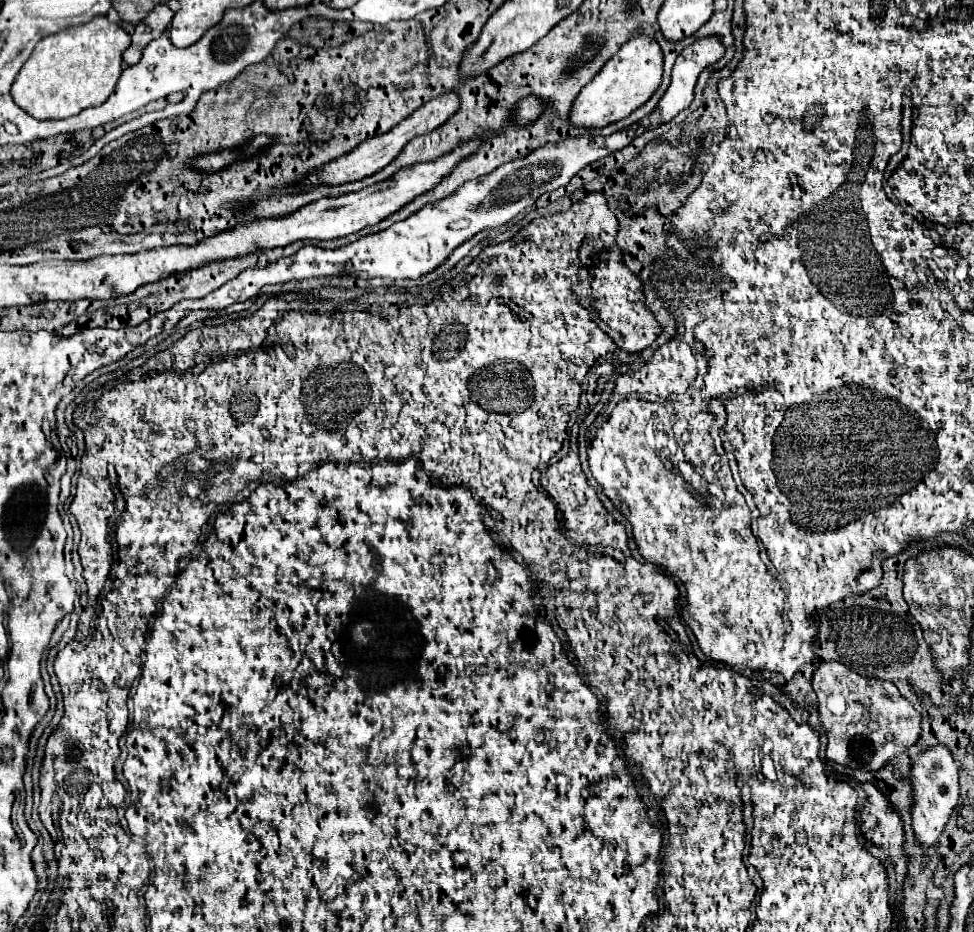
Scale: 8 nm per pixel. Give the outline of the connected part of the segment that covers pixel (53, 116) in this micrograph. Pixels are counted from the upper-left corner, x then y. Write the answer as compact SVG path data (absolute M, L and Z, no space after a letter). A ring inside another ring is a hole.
M94 16L90 22L60 30L50 34L38 42L32 56L20 68L14 84L12 84L12 98L14 102L38 120L58 120L70 118L80 114L86 108L98 106L106 102L106 98L114 92L114 86L122 72L122 52L130 46L130 34L120 26L110 22L106 16Z

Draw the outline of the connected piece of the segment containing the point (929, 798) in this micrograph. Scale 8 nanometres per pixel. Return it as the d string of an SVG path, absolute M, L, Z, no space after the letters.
M932 746L924 754L914 760L914 806L912 806L912 822L914 832L922 844L932 846L938 842L944 824L948 822L956 802L958 802L958 766L952 760L952 754L944 746Z

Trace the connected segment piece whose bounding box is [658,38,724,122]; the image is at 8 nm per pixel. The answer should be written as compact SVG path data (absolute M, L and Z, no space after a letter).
M702 38L686 46L672 68L672 80L660 98L660 122L670 122L678 112L686 110L694 98L698 74L724 56L724 46L718 38Z

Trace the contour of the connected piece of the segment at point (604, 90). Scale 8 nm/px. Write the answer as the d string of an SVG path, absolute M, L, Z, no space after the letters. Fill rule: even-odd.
M634 36L630 38L624 48L612 56L598 78L586 84L570 108L570 124L578 128L604 128L612 122L618 122L632 114L638 106L642 106L660 86L662 80L662 50L654 42L652 36Z

